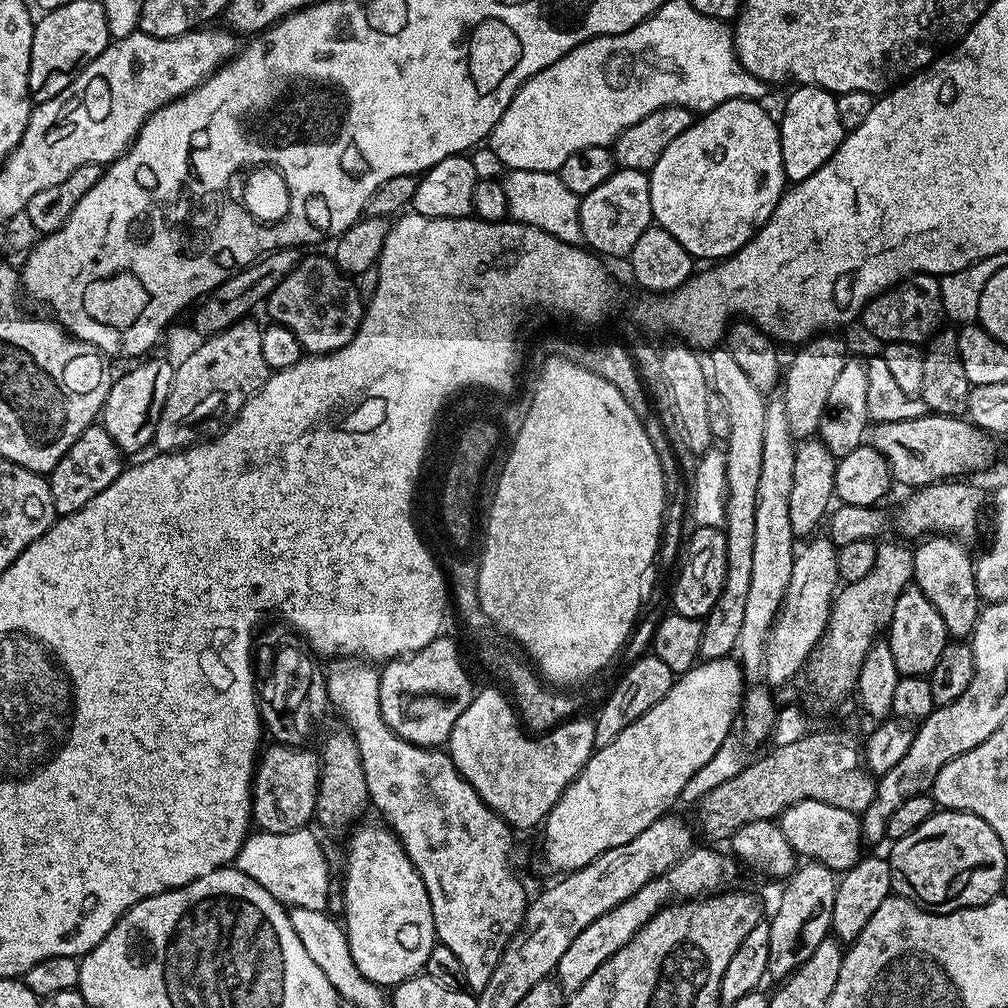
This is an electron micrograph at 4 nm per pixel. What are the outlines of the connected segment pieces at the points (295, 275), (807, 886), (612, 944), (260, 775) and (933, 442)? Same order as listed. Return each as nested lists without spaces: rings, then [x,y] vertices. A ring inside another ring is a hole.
[[[305,255],[294,270],[274,286],[266,301],[267,319],[286,326],[286,330],[298,338],[301,349],[314,356],[336,352],[351,342],[362,322],[365,307],[359,287],[336,265],[331,255]]]
[[[804,862],[787,877],[784,893],[776,904],[776,913],[770,916],[770,956],[768,976],[783,982],[824,940],[829,939],[834,914],[834,894],[837,877],[825,864]]]
[[[693,847],[677,864],[670,866],[670,870],[637,888],[633,896],[626,898],[626,902],[618,902],[618,906],[614,906],[614,910],[606,910],[602,918],[594,918],[594,922],[590,922],[590,926],[586,926],[586,930],[582,930],[582,934],[578,934],[578,938],[566,946],[566,954],[562,954],[554,973],[565,993],[571,994],[581,988],[586,978],[590,978],[590,974],[594,974],[602,962],[606,962],[606,958],[618,954],[618,950],[622,950],[622,946],[626,946],[626,942],[630,942],[630,938],[634,938],[634,934],[663,908],[677,902],[719,894],[735,885],[732,883],[736,880],[737,861],[731,855],[723,856],[715,852],[712,849],[715,847],[704,847],[708,848]]]
[[[269,743],[259,753],[252,781],[252,818],[261,833],[286,834],[305,827],[316,815],[316,795],[320,785],[320,753],[311,747],[291,748]]]
[[[925,414],[910,418],[906,422],[886,422],[876,424],[870,432],[870,443],[873,448],[884,455],[892,471],[893,481],[897,485],[905,484],[908,490],[922,489],[940,481],[951,481],[953,478],[968,478],[971,472],[980,472],[996,460],[997,437],[991,432],[984,432],[977,424],[960,416],[937,416]]]

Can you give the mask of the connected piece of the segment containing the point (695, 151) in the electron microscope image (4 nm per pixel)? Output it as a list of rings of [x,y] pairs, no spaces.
[[[731,100],[730,102],[722,102],[722,106],[714,106],[714,110],[710,110],[703,113],[699,118],[693,119],[690,130],[685,130],[683,134],[678,134],[678,138],[674,138],[674,142],[670,142],[670,146],[666,146],[666,150],[662,153],[662,158],[658,158],[658,162],[650,169],[648,181],[650,182],[652,219],[659,227],[665,228],[670,234],[674,234],[674,238],[678,238],[678,242],[682,242],[684,249],[694,258],[700,259],[701,256],[702,259],[708,260],[704,262],[719,262],[734,255],[751,236],[756,235],[758,229],[768,221],[770,214],[774,214],[780,197],[786,191],[780,130],[774,116],[771,116],[763,108],[764,106],[763,103],[754,100]]]

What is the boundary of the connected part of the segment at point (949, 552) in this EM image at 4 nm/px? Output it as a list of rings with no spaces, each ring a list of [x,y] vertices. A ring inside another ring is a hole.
[[[932,534],[915,545],[912,557],[914,558],[914,574],[912,575],[915,587],[930,598],[930,604],[938,614],[942,614],[942,622],[946,622],[949,637],[971,637],[980,617],[982,601],[976,585],[976,566],[973,553],[968,553],[959,539],[948,534]]]

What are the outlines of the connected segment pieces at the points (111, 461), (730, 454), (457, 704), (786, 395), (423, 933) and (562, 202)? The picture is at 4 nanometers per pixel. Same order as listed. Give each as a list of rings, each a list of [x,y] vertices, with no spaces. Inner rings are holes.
[[[102,426],[87,428],[78,438],[78,442],[74,442],[74,446],[70,446],[66,454],[62,454],[58,466],[54,466],[54,470],[50,473],[48,485],[54,498],[57,517],[69,516],[82,510],[86,502],[102,494],[102,490],[106,490],[110,482],[120,477],[122,471],[120,459],[122,453],[119,446],[114,442],[114,438],[110,438],[110,434],[106,434]]]
[[[717,346],[711,349],[710,383],[712,391],[719,394],[730,414],[730,434],[722,451],[726,458],[726,498],[724,499],[724,523],[722,531],[726,538],[726,578],[722,582],[722,594],[718,594],[718,602],[710,606],[710,614],[703,617],[704,629],[700,643],[700,660],[722,660],[731,657],[737,651],[742,634],[742,621],[746,615],[746,601],[750,594],[750,577],[754,567],[754,510],[758,506],[758,482],[762,478],[762,434],[766,431],[766,410],[768,400],[765,393],[750,382],[750,378],[743,372],[742,366],[734,359],[734,354],[728,352],[727,347]]]
[[[441,634],[431,640],[422,650],[410,652],[407,656],[389,660],[379,669],[380,686],[378,694],[382,706],[382,716],[386,718],[386,726],[394,730],[403,740],[416,744],[420,748],[440,748],[447,745],[450,734],[454,730],[454,722],[462,718],[462,710],[470,706],[474,695],[472,680],[460,661],[460,652],[452,640],[447,640],[447,635]]]
[[[817,334],[811,340],[805,340],[795,349],[792,361],[787,361],[782,372],[782,399],[786,410],[786,422],[790,422],[792,439],[813,439],[819,433],[820,423],[828,411],[826,402],[830,398],[830,389],[842,374],[842,366],[850,358],[848,348],[839,340],[836,334]]]
[[[383,823],[363,824],[351,833],[353,836],[348,844],[348,869],[342,872],[345,894],[342,923],[344,931],[348,933],[348,945],[354,958],[354,966],[374,984],[395,986],[406,978],[424,972],[426,958],[430,958],[430,950],[438,943],[434,914],[430,910],[426,886],[418,870],[410,862],[406,850],[400,845],[400,839]]]
[[[511,169],[502,180],[506,190],[509,217],[517,223],[542,229],[544,233],[567,244],[577,245],[582,239],[580,199],[563,185],[559,173]]]

